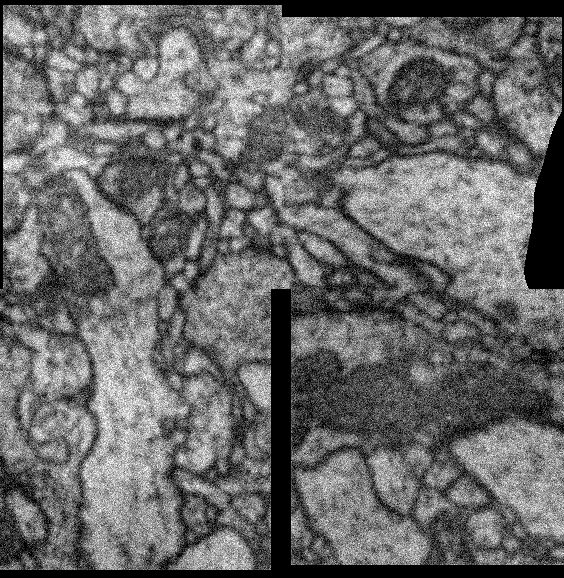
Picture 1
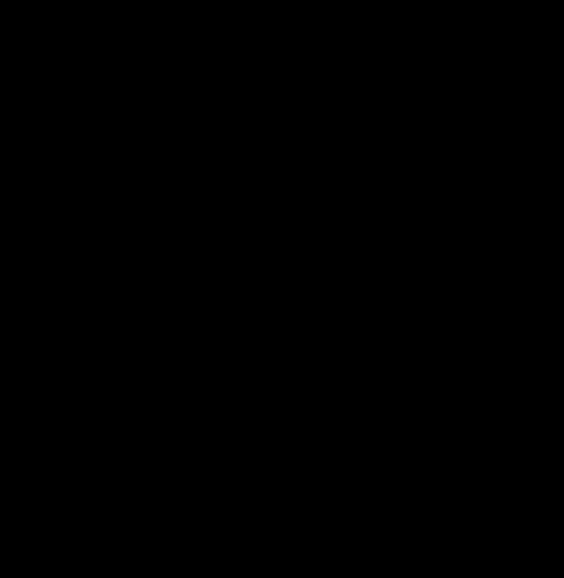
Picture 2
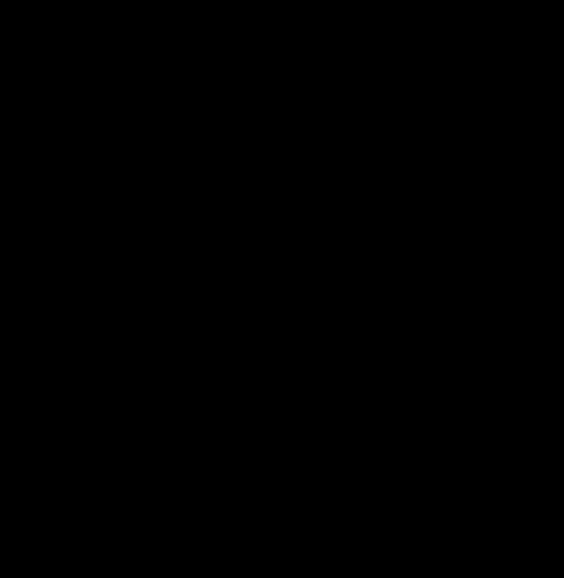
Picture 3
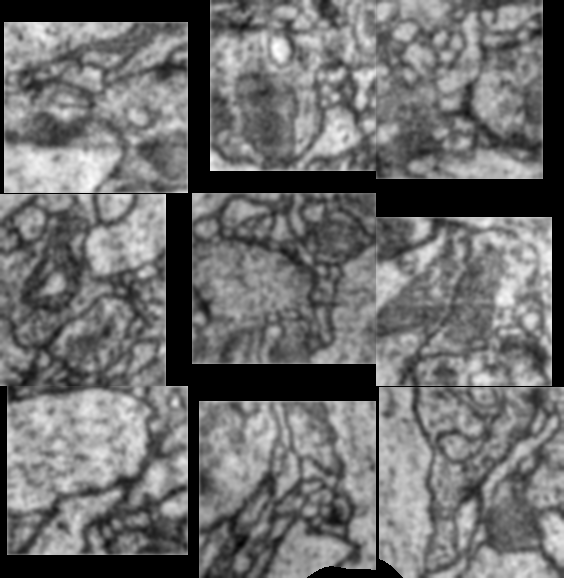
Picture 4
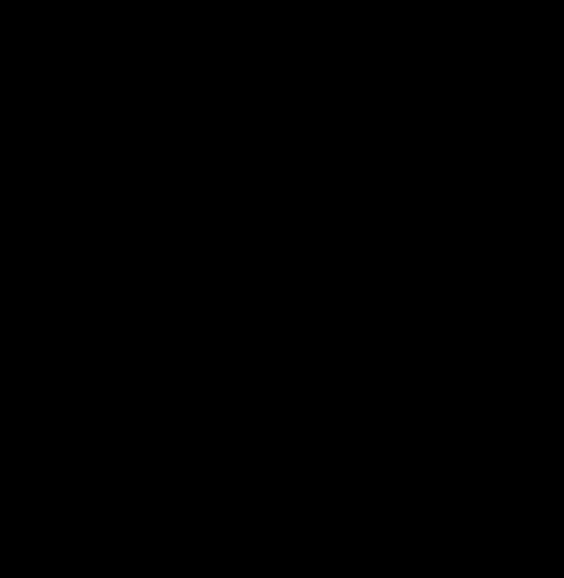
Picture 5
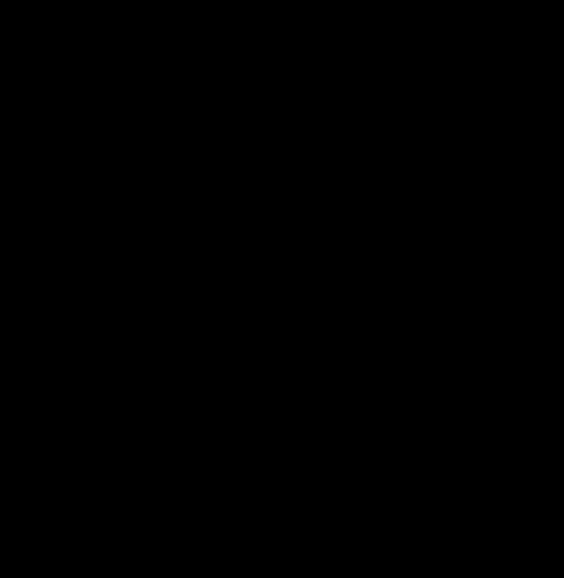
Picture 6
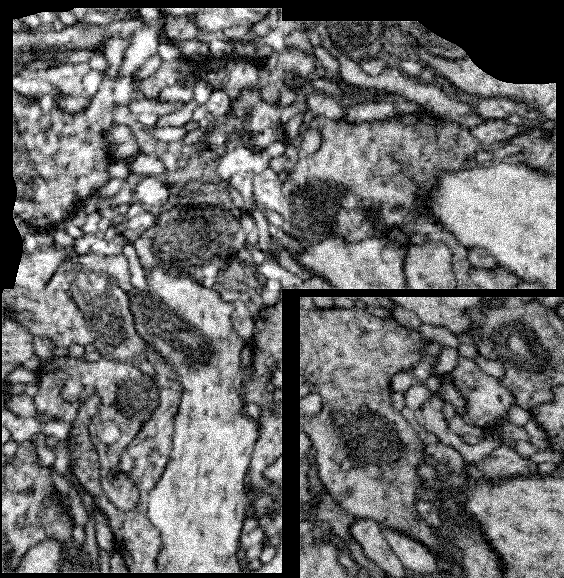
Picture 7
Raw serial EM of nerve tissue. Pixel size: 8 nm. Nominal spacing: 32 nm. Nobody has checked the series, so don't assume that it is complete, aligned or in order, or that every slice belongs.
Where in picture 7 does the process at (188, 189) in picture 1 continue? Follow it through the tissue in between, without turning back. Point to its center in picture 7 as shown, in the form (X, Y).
(271, 269)

